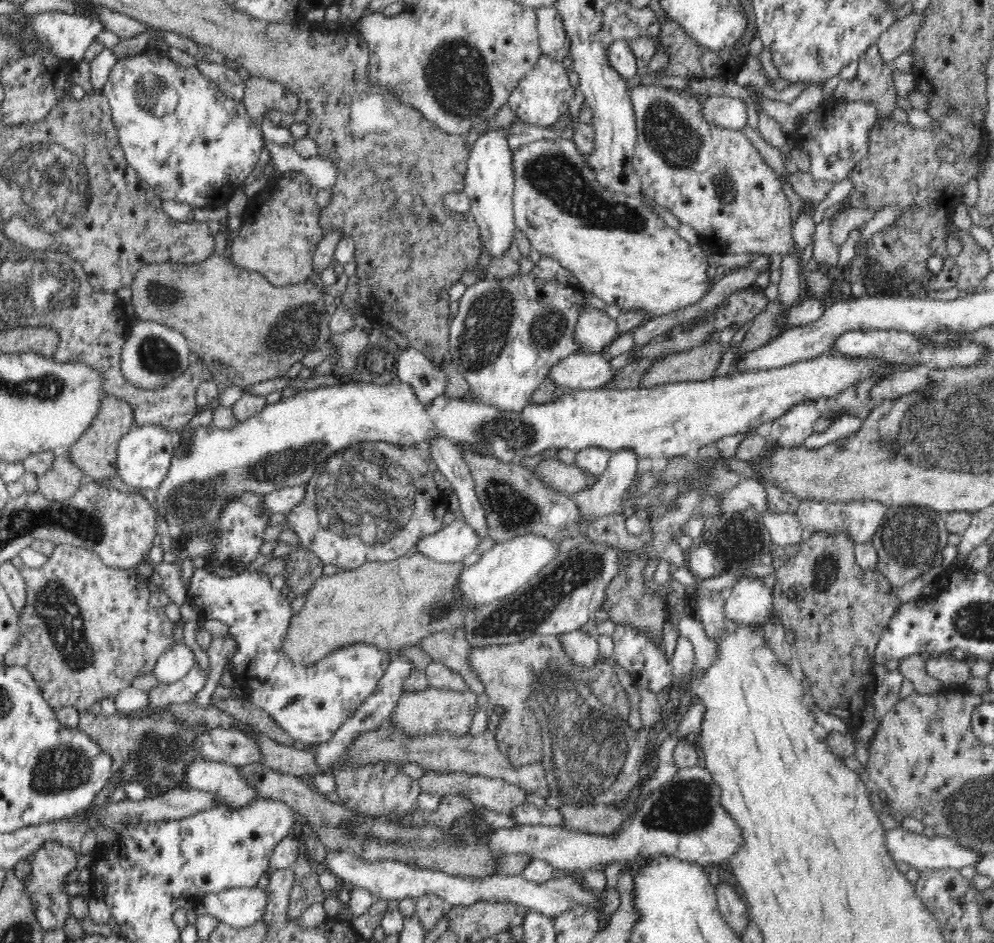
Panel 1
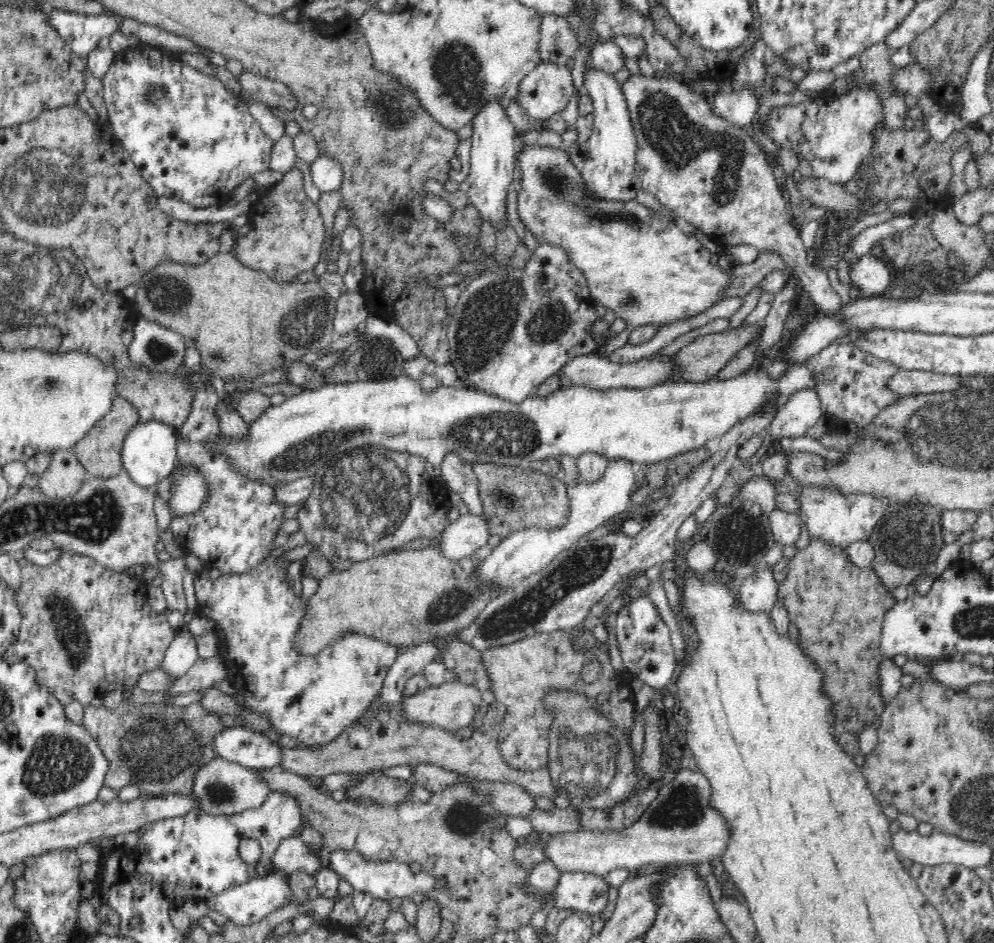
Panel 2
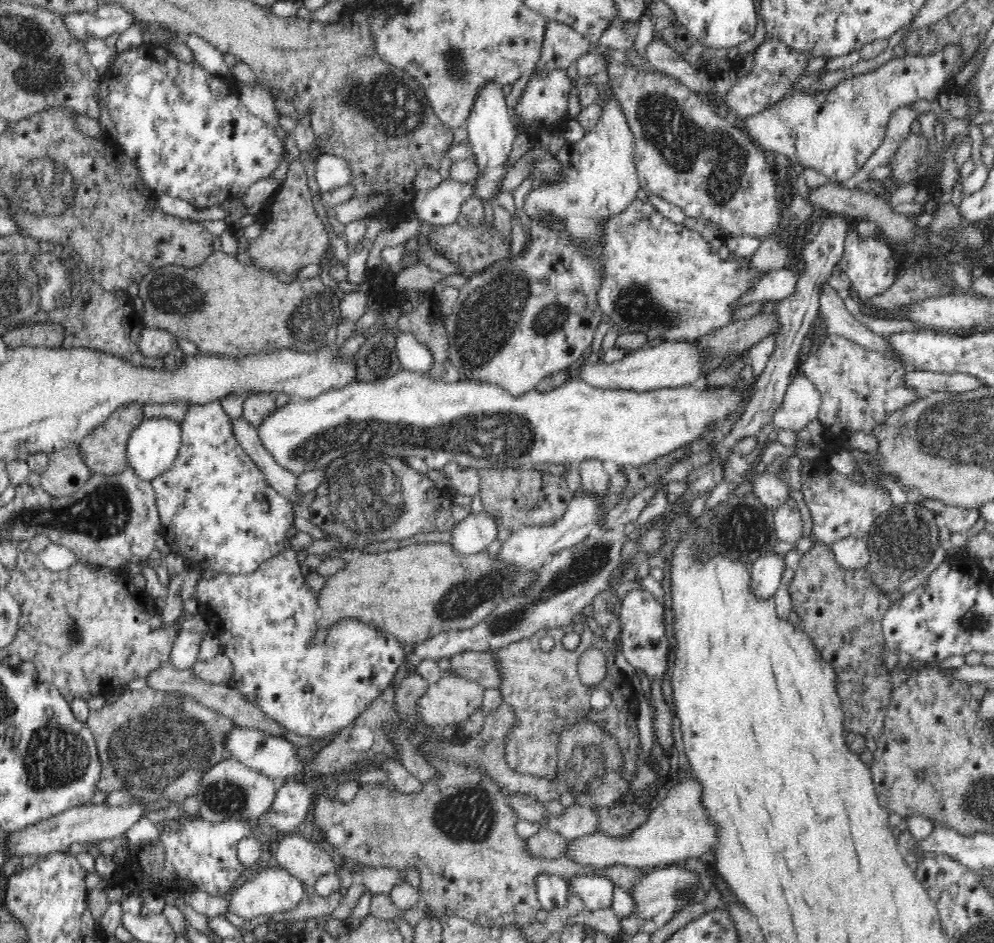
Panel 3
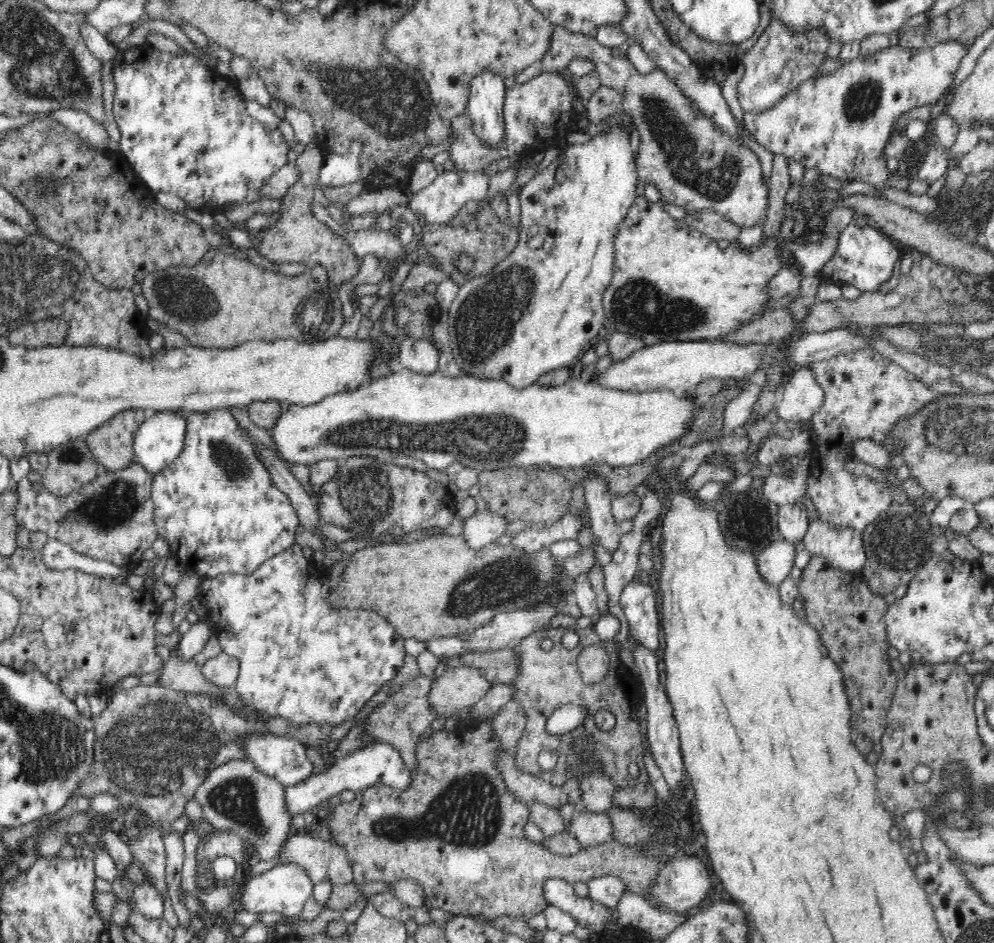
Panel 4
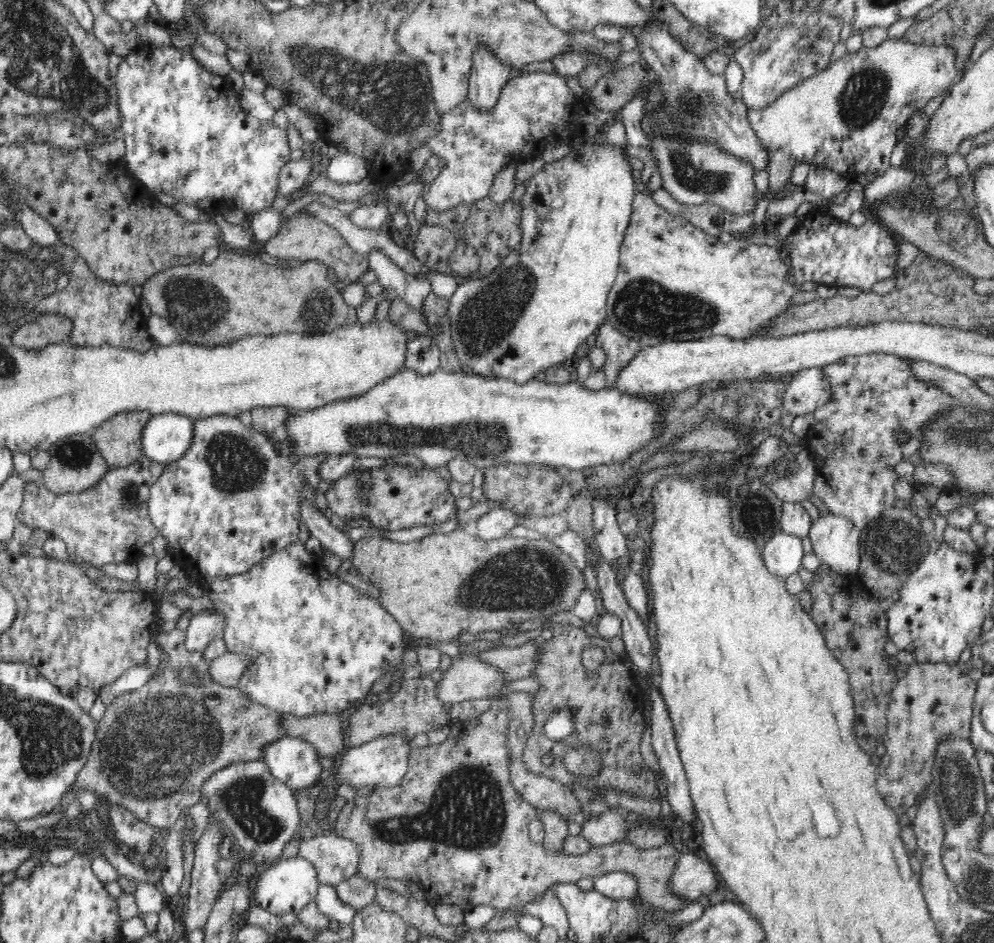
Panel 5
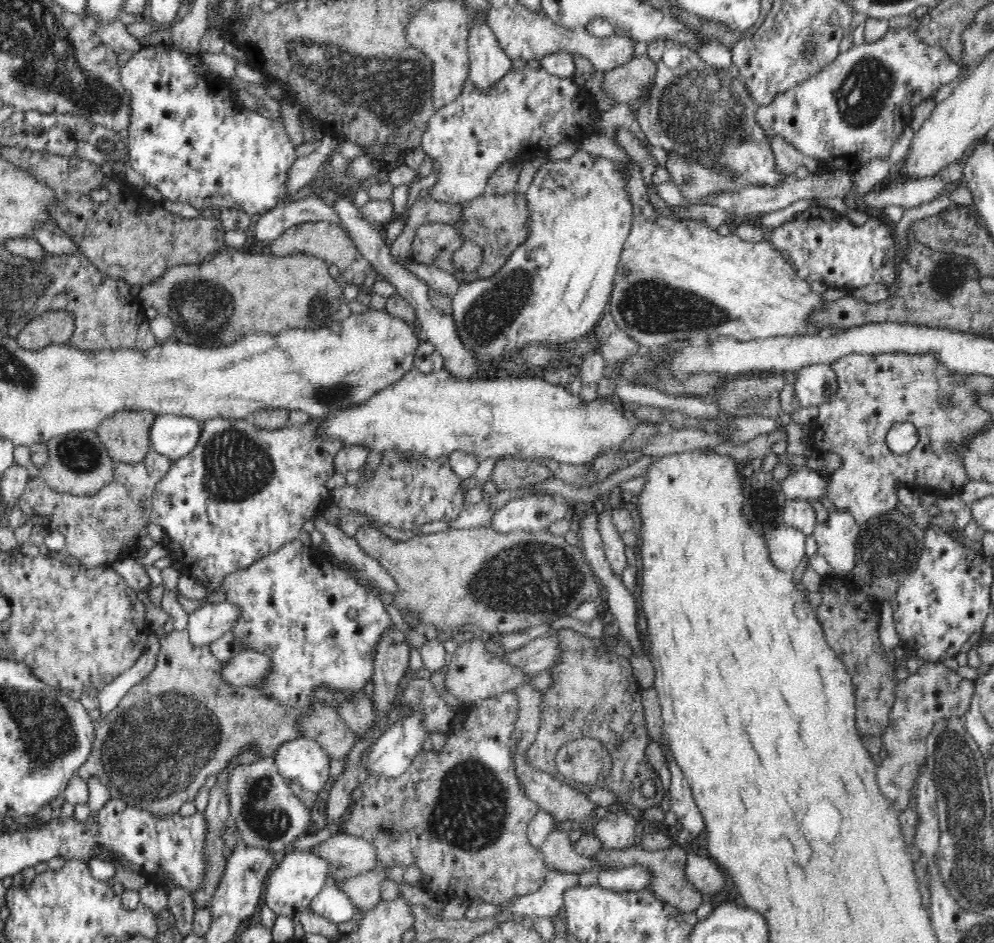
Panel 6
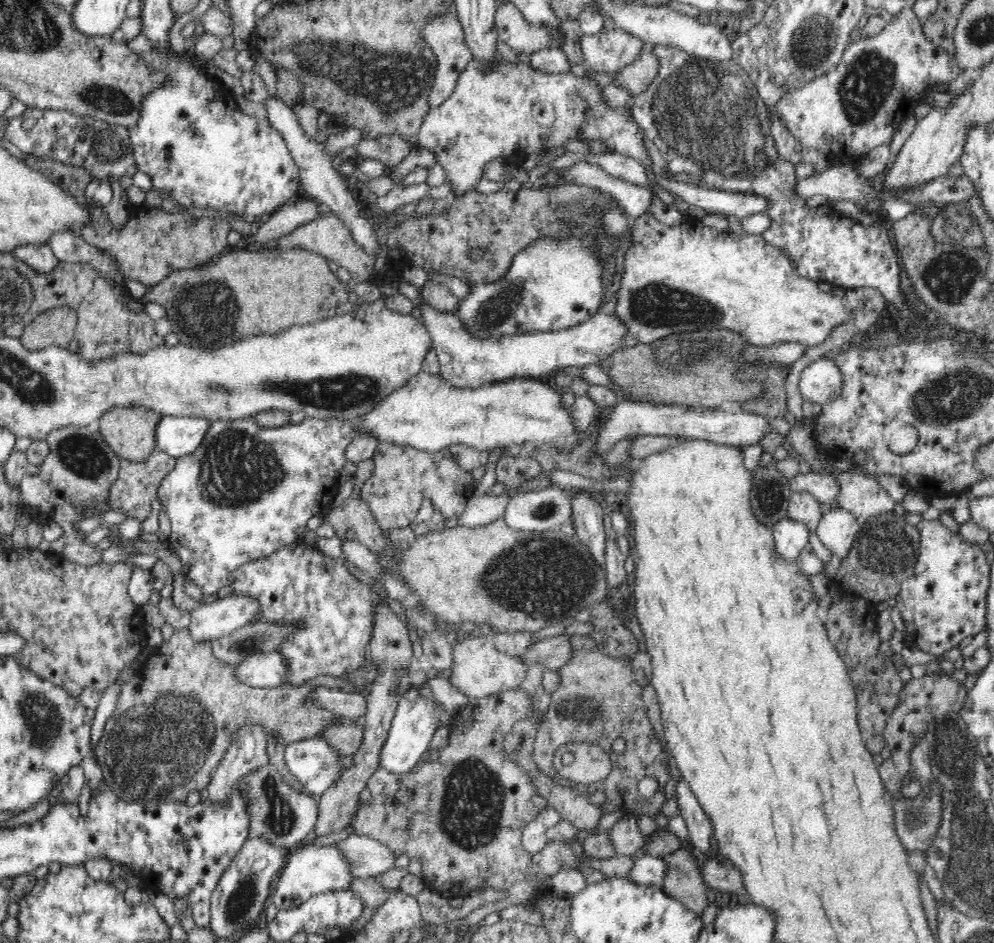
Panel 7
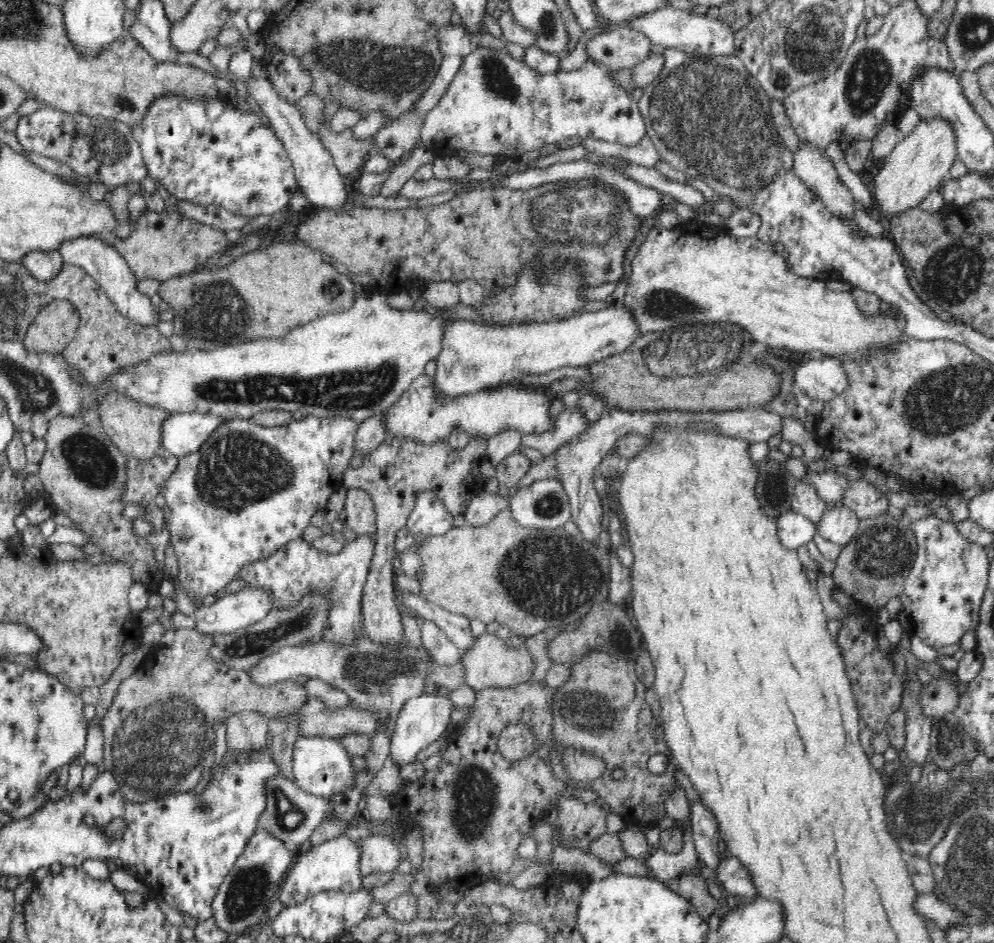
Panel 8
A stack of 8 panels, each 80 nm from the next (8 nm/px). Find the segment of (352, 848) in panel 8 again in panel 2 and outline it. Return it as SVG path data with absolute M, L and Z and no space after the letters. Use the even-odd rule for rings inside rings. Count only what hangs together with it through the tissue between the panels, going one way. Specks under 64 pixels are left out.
M272 870L265 877L252 878L248 882L224 890L220 894L207 899L207 905L212 911L219 912L228 918L229 922L240 925L252 925L266 918L270 912L280 908L283 904L289 904L292 891L288 879L279 871Z

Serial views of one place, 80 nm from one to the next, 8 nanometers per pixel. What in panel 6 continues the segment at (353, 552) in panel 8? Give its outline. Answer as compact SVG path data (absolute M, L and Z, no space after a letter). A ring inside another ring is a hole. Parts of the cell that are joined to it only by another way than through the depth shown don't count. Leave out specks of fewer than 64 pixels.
M298 541L285 544L281 549L251 563L250 566L244 567L242 570L231 572L221 584L219 590L226 594L226 602L231 602L241 610L239 619L234 623L229 634L241 638L245 648L250 648L250 650L261 652L262 654L268 654L269 658L272 658L274 674L270 676L268 681L257 686L256 691L265 692L265 694L269 694L269 696L277 696L278 700L283 702L282 706L295 709L296 711L298 708L301 708L301 711L305 711L308 707L314 710L317 705L314 699L314 692L319 688L326 687L326 689L330 689L332 693L344 694L347 697L349 693L360 693L366 684L372 681L372 666L374 666L376 646L378 646L378 642L382 640L383 632L386 631L388 627L394 626L390 615L382 611L380 600L374 592L367 592L362 585L356 582L355 577L348 575L345 570L341 570L338 566L333 565L329 558L322 558L322 556L316 558L316 556L312 556L312 554L306 556L304 550L298 550Z

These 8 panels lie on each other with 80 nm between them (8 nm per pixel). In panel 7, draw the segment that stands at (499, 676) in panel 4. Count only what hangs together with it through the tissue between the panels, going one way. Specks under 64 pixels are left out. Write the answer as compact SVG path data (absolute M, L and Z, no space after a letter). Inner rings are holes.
M565 633L556 635L552 638L546 638L532 643L527 648L521 661L528 666L532 664L541 664L547 671L559 671L570 659L577 655L571 648L571 640Z

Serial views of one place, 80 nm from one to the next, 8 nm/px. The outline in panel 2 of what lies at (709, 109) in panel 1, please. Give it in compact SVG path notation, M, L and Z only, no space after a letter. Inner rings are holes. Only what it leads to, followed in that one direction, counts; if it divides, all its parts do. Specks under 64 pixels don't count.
M740 90L732 92L732 96L718 93L713 98L713 113L733 123L734 126L745 128L757 117L758 100L752 92Z

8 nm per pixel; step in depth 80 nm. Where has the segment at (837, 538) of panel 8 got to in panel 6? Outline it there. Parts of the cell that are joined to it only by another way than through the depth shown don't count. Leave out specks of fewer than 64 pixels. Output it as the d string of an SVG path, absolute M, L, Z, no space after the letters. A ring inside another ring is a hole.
M846 511L831 512L813 530L817 553L824 556L836 575L854 566L854 546L861 527Z

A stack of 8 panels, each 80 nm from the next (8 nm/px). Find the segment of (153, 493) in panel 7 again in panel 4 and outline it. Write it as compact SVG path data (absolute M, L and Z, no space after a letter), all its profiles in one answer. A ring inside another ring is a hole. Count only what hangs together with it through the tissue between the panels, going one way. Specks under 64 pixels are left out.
M132 462L129 467L118 471L100 471L97 478L88 485L72 491L70 494L56 496L43 484L32 483L24 479L17 488L17 507L14 518L17 526L23 526L29 532L46 532L49 538L54 538L70 545L70 548L84 556L110 562L115 565L138 564L142 554L152 546L159 536L158 527L154 524L154 505L151 504L151 484L154 480L153 472L149 472L140 462Z

